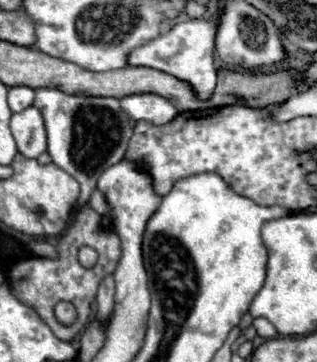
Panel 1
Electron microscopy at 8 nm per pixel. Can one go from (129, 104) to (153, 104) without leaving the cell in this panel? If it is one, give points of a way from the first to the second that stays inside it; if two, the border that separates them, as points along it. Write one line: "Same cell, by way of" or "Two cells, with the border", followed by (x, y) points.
Same cell, by way of (141, 107)

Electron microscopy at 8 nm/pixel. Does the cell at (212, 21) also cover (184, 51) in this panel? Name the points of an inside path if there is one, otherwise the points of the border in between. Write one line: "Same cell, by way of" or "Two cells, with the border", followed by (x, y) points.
Same cell, by way of (189, 53)

